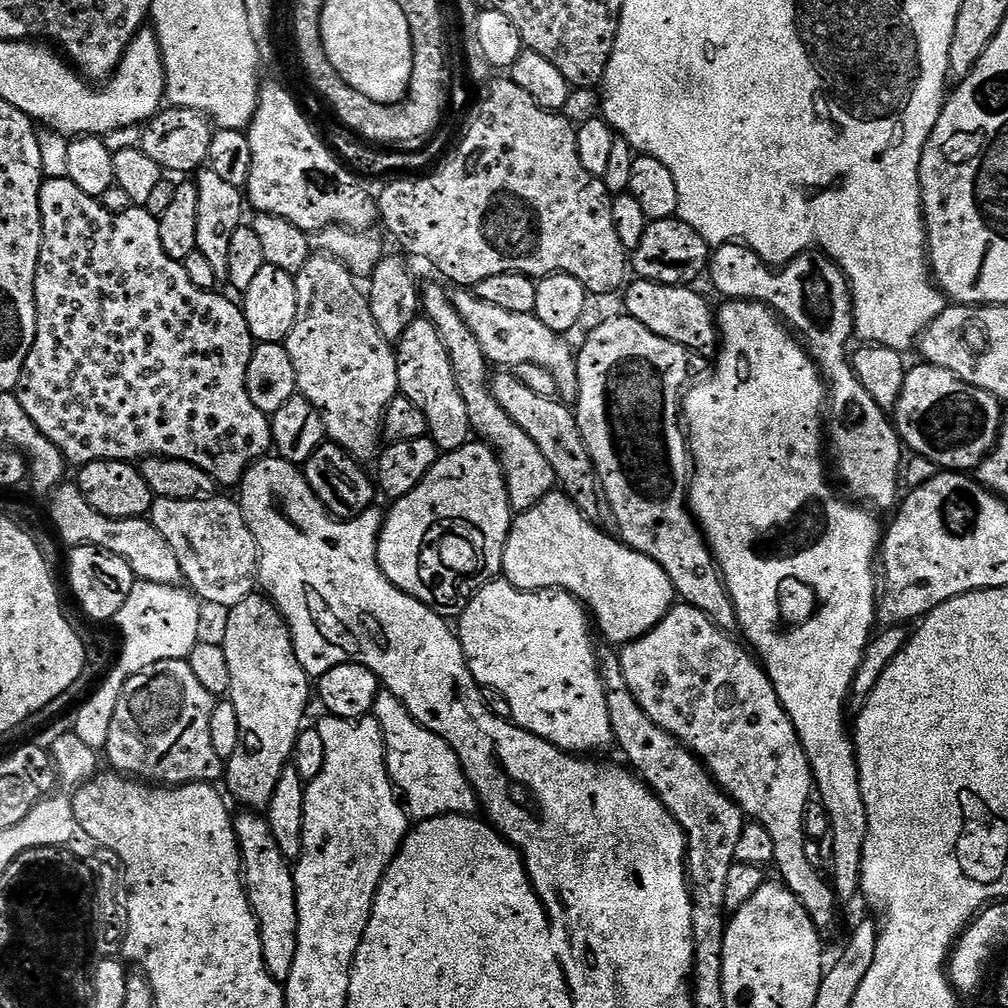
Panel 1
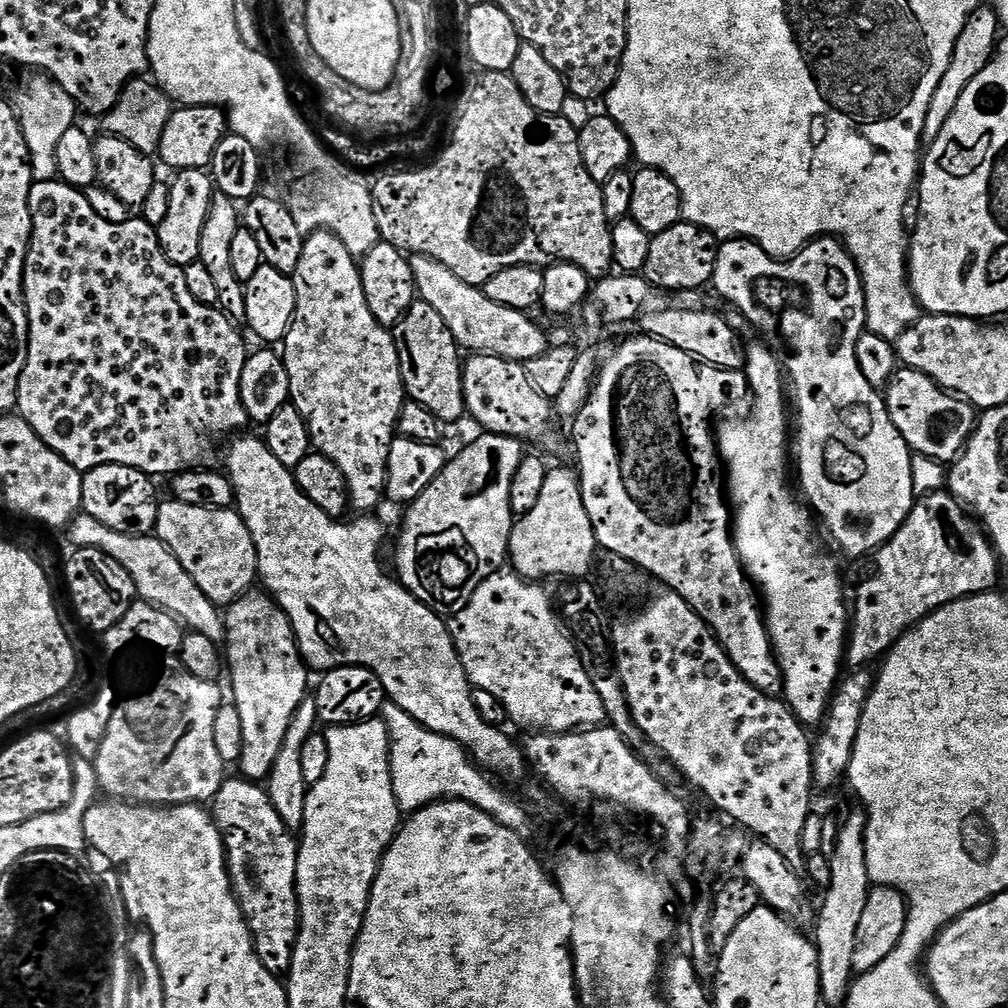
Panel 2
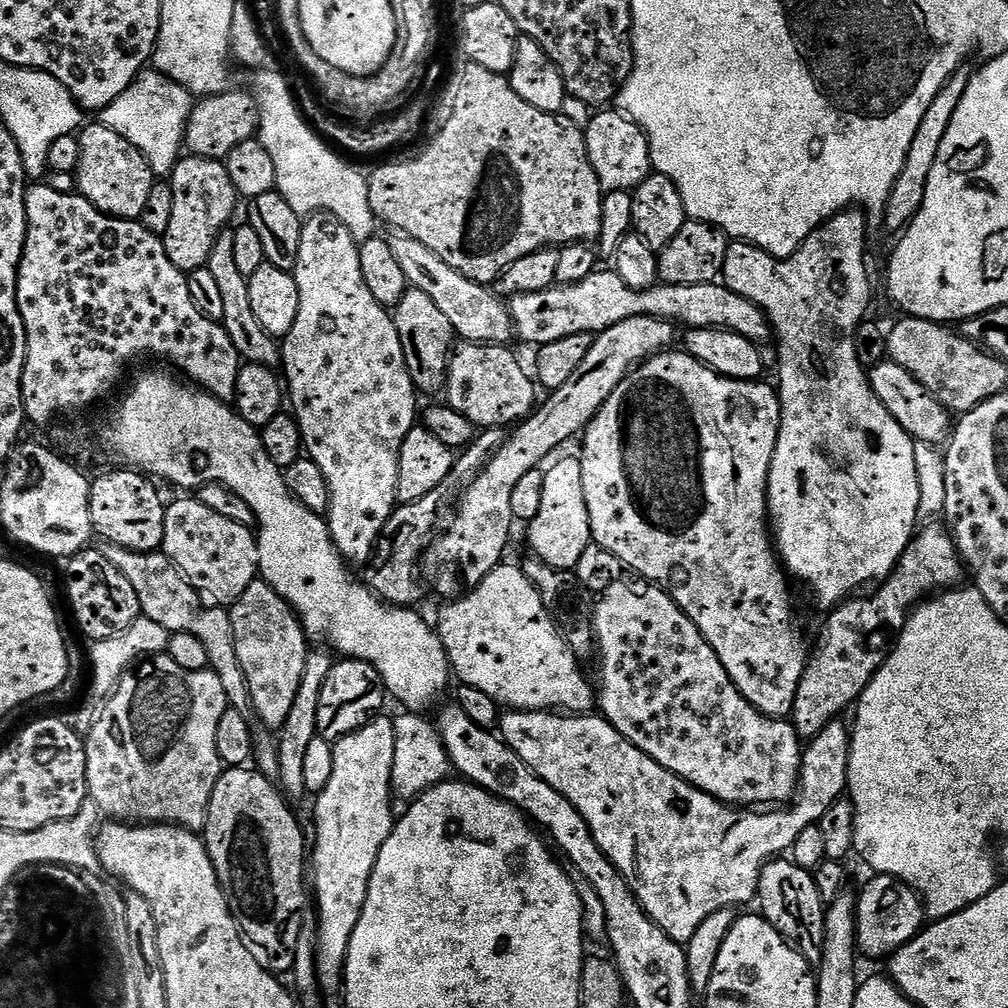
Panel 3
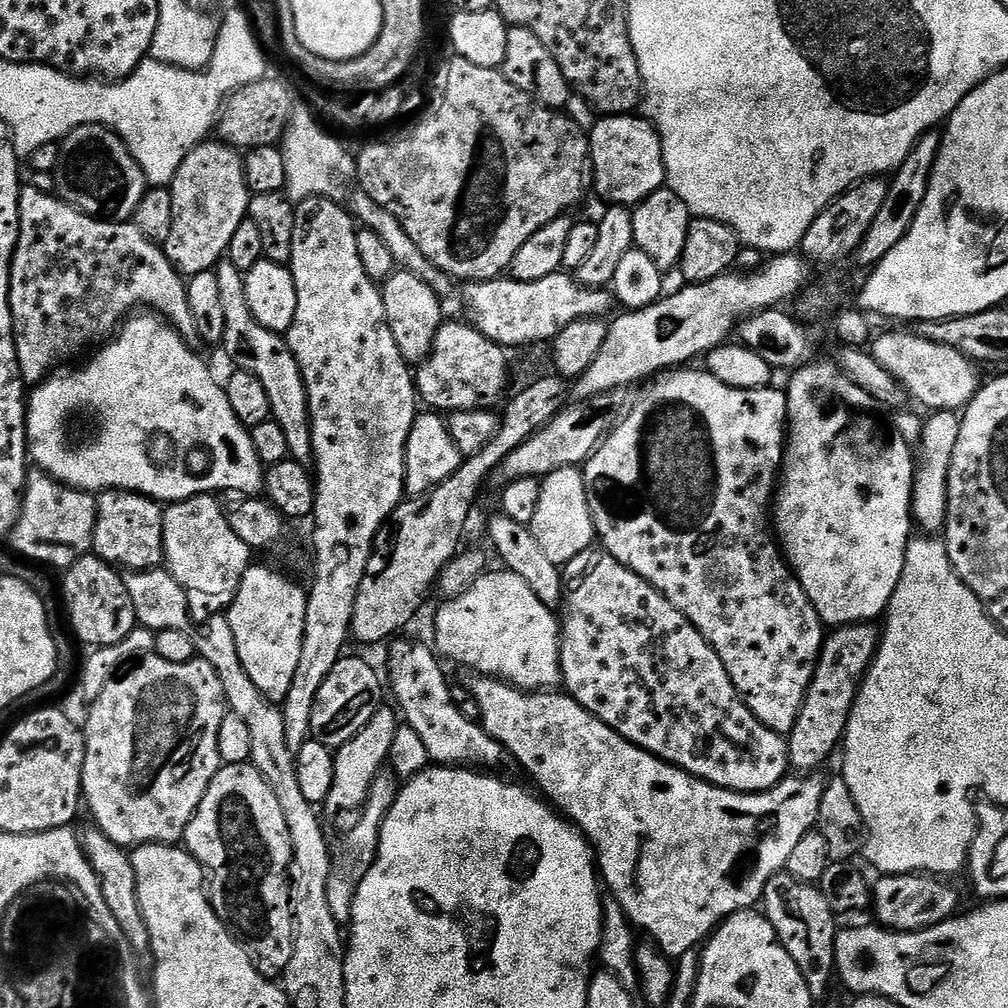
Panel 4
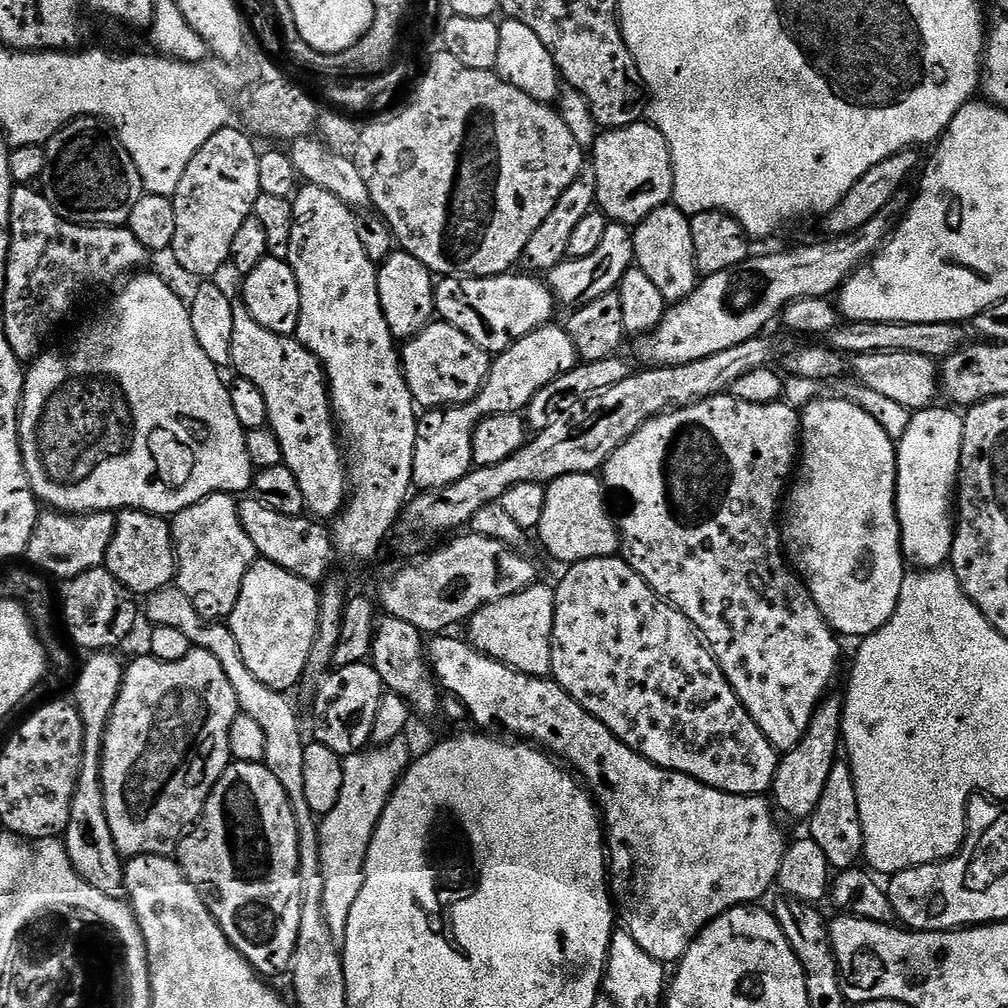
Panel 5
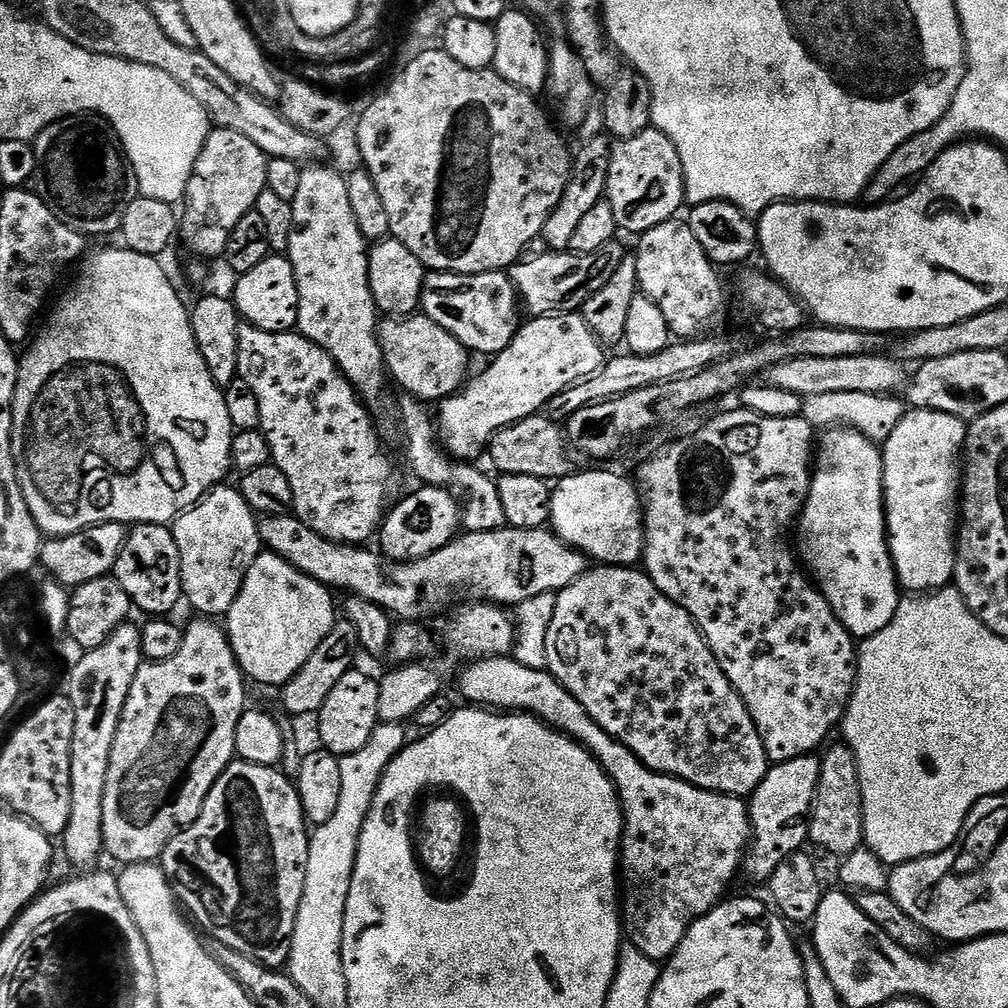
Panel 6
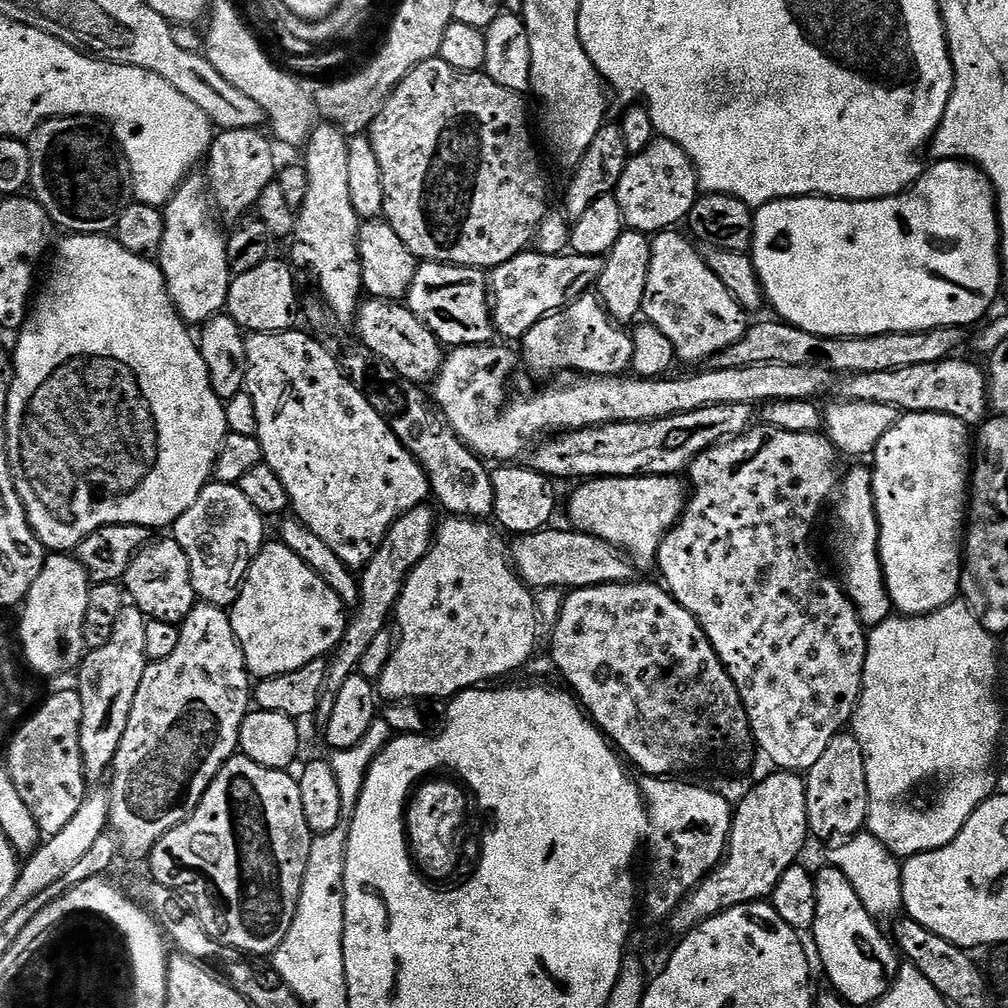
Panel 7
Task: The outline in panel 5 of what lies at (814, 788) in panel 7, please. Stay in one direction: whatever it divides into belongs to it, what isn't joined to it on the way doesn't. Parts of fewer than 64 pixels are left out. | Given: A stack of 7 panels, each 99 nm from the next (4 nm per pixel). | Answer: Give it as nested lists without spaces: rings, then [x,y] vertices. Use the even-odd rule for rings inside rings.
[[[837,762],[832,765],[830,778],[826,778],[826,790],[822,790],[822,798],[818,798],[818,806],[812,811],[807,824],[812,831],[809,832],[810,839],[818,842],[818,846],[822,846],[822,854],[826,854],[829,869],[836,870],[840,864],[845,868],[855,868],[861,863],[864,854],[864,831],[851,764]]]

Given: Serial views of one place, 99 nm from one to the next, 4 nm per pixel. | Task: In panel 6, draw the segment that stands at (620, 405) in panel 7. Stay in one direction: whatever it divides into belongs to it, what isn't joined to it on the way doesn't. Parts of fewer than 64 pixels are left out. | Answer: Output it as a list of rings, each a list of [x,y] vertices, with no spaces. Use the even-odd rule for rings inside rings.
[[[865,354],[850,358],[794,358],[778,366],[770,366],[762,373],[762,380],[767,387],[790,390],[790,394],[798,394],[801,398],[843,391],[874,395],[896,394],[901,391],[906,380],[904,368],[901,361],[888,354]]]

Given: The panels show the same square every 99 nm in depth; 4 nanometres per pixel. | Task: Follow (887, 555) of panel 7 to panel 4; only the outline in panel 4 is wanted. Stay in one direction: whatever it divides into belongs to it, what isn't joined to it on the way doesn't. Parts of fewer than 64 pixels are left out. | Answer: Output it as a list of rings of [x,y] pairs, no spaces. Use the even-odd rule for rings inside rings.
[[[937,411],[929,416],[923,421],[924,429],[918,445],[916,481],[912,483],[912,518],[926,531],[939,533],[948,518],[948,475],[954,446],[958,446],[960,416],[956,412]]]

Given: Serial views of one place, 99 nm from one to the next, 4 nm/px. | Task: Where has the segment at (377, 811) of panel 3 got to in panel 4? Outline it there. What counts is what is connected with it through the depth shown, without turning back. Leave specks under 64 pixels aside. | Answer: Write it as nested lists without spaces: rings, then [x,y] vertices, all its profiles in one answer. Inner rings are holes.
[[[381,706],[374,714],[374,718],[370,718],[370,722],[366,722],[366,726],[362,726],[362,730],[354,734],[354,738],[350,738],[350,742],[335,749],[334,786],[326,801],[327,807],[359,810],[367,804],[372,783],[388,764],[390,746],[394,746],[394,734],[401,726],[402,720],[397,709]]]

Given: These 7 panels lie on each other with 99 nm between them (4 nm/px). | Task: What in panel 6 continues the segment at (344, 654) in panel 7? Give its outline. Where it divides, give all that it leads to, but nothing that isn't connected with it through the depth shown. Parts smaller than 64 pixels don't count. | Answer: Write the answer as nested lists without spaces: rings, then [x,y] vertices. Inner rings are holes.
[[[417,487],[417,492],[404,496],[389,507],[379,529],[379,551],[393,562],[421,560],[456,539],[462,524],[462,508],[457,497],[445,488]]]

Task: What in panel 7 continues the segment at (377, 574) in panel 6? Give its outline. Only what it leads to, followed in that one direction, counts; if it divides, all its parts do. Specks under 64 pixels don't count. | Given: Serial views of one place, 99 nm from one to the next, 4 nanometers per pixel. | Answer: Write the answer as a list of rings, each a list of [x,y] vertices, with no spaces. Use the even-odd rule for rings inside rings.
[[[549,526],[543,532],[531,532],[525,536],[516,536],[510,544],[510,560],[514,565],[520,579],[533,590],[541,588],[558,588],[571,590],[573,588],[589,588],[590,586],[602,586],[603,584],[627,584],[635,581],[638,576],[631,560],[620,549],[615,548],[610,542],[606,542],[597,536],[591,536],[585,532],[567,530],[563,532],[557,526]]]

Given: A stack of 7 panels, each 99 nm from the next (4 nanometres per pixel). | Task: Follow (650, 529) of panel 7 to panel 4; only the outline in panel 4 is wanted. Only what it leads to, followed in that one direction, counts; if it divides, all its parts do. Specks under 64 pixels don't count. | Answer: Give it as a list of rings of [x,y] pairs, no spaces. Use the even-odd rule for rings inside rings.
[[[579,467],[560,468],[557,472],[543,477],[540,486],[540,497],[538,498],[538,510],[534,510],[534,518],[531,525],[534,538],[538,538],[538,546],[550,557],[550,562],[566,566],[571,560],[583,557],[583,552],[587,550],[596,540],[596,527],[590,514],[588,505],[588,495],[584,485],[584,473]]]

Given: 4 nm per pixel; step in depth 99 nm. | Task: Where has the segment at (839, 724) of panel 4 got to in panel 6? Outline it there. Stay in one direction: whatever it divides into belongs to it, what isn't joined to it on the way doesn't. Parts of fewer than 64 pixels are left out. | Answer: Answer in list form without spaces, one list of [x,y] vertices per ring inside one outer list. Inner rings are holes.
[[[809,754],[790,758],[790,762],[772,764],[766,778],[752,791],[748,804],[748,819],[752,821],[752,841],[744,857],[742,876],[760,886],[767,885],[768,880],[778,870],[778,865],[786,862],[790,854],[801,851],[809,843],[808,822],[812,805],[816,803],[816,787],[820,781],[820,756]]]

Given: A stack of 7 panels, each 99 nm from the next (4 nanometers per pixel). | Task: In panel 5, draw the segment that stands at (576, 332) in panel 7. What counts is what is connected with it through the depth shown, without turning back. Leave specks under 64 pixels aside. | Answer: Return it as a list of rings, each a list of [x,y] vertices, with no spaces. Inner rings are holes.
[[[553,322],[543,328],[535,328],[530,334],[518,338],[506,351],[493,359],[486,382],[473,400],[465,404],[453,404],[447,408],[427,409],[416,421],[414,438],[414,470],[412,483],[419,491],[429,492],[458,482],[471,472],[474,430],[485,416],[503,412],[523,413],[528,403],[554,378],[574,370],[578,357],[567,327]]]

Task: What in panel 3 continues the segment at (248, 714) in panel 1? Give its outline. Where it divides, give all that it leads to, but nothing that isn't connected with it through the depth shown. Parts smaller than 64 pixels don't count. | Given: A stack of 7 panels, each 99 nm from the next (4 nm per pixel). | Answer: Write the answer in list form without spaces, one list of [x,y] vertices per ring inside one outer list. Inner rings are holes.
[[[262,578],[246,586],[244,593],[231,605],[230,611],[238,662],[246,678],[255,719],[260,719],[265,729],[279,730],[290,715],[290,706],[294,706],[310,651],[300,617]]]

